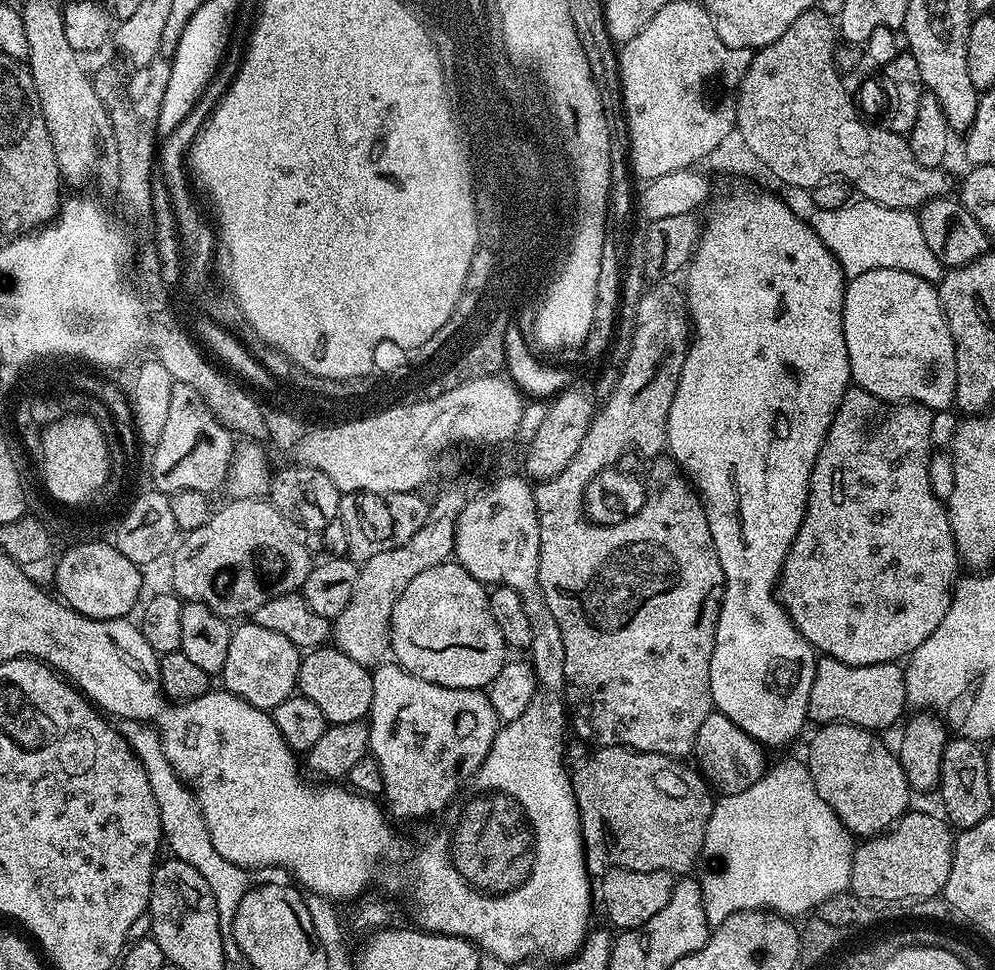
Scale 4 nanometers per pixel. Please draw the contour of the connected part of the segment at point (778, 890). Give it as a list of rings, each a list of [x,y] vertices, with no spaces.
[[[803,759],[773,763],[748,790],[724,796],[724,804],[712,805],[698,872],[701,872],[701,877],[724,880],[724,885],[721,888],[711,888],[707,882],[700,885],[709,925],[721,924],[736,912],[749,912],[755,908],[776,912],[785,918],[804,918],[815,913],[830,898],[849,891],[853,851],[852,833],[840,821],[838,814],[834,814],[834,810],[822,802],[822,794],[818,794],[814,786],[807,763]]]

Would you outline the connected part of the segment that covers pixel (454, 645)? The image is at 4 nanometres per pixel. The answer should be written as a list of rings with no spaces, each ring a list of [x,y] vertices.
[[[449,562],[422,570],[422,574],[402,590],[394,604],[390,652],[395,663],[410,674],[443,688],[487,689],[506,663],[506,645],[498,630],[498,622],[494,622],[494,614],[490,614],[488,594],[489,589],[475,580],[460,563]]]

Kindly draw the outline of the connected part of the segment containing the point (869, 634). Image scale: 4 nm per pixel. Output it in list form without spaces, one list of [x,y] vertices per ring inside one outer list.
[[[855,386],[844,393],[842,402],[834,414],[828,427],[826,438],[818,450],[818,458],[814,462],[814,470],[810,474],[810,490],[808,505],[802,518],[802,526],[786,554],[784,568],[778,581],[778,599],[788,611],[788,617],[794,626],[810,642],[817,653],[834,658],[838,662],[846,662],[850,666],[874,666],[875,664],[895,664],[912,655],[912,651],[946,618],[946,610],[950,610],[952,593],[958,583],[956,571],[962,568],[962,561],[956,552],[954,534],[950,530],[947,507],[936,497],[932,489],[932,476],[928,473],[928,459],[932,456],[932,416],[933,409],[924,404],[911,402],[888,402],[879,400],[874,394]]]

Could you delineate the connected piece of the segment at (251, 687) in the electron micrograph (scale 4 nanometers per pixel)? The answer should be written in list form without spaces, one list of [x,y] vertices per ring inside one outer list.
[[[253,622],[237,623],[232,630],[230,650],[226,654],[223,687],[255,708],[277,708],[297,691],[301,659],[301,649],[290,642],[285,634]]]

